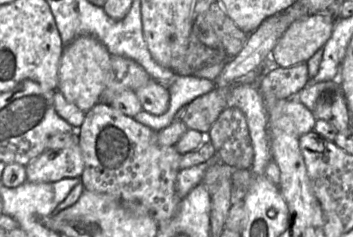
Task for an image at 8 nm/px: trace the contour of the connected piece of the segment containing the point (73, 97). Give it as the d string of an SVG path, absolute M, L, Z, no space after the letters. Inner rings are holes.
M81 35L67 44L59 64L60 90L68 101L84 112L100 101L110 71L111 54L107 47L92 35Z

